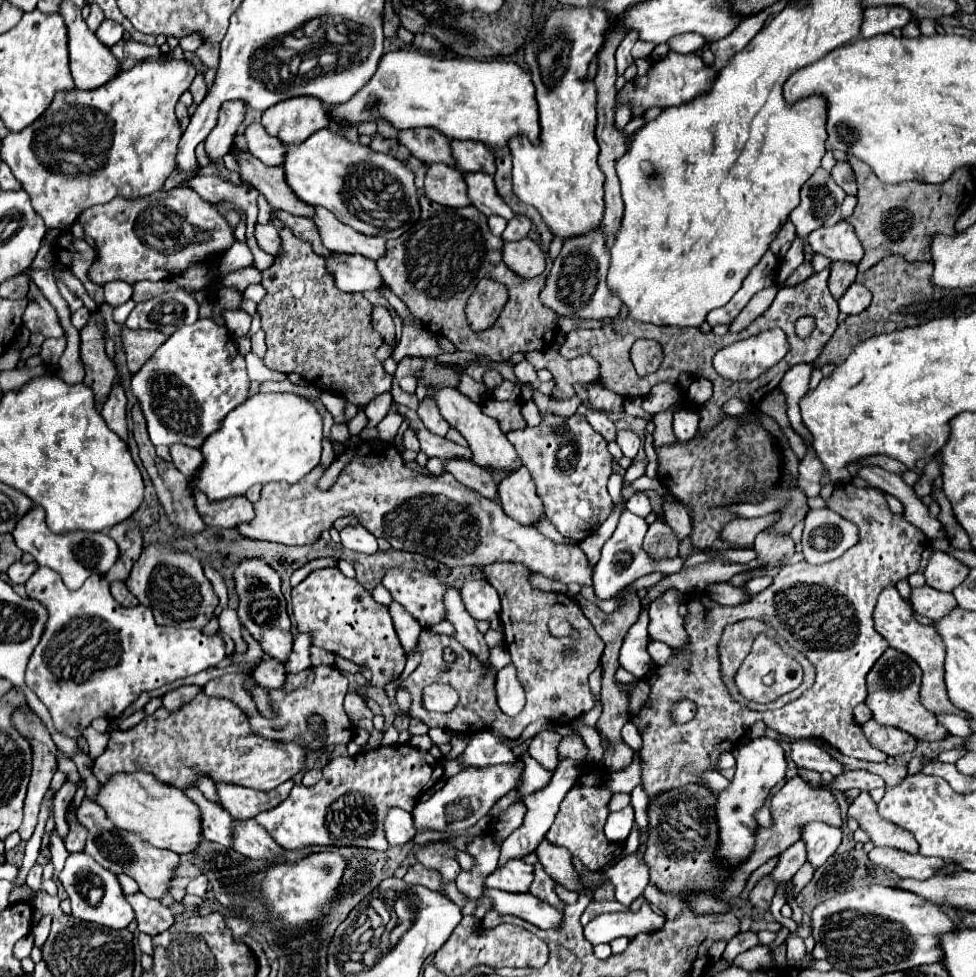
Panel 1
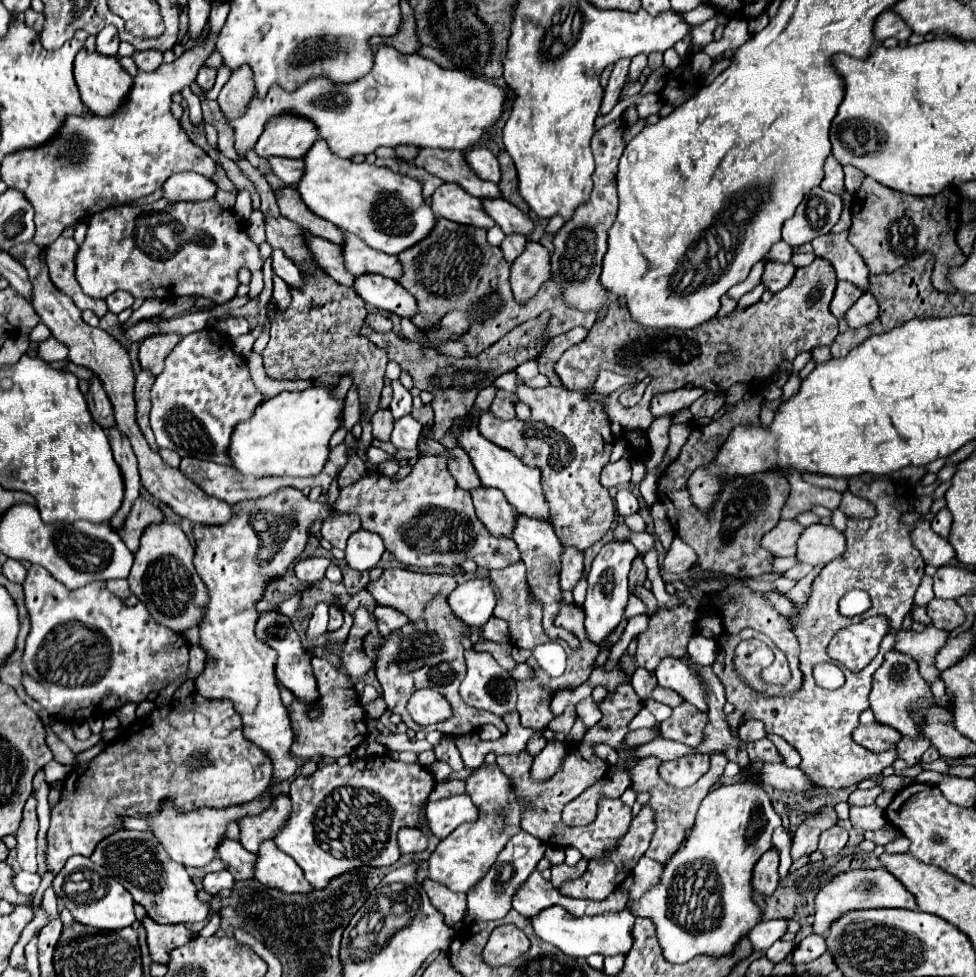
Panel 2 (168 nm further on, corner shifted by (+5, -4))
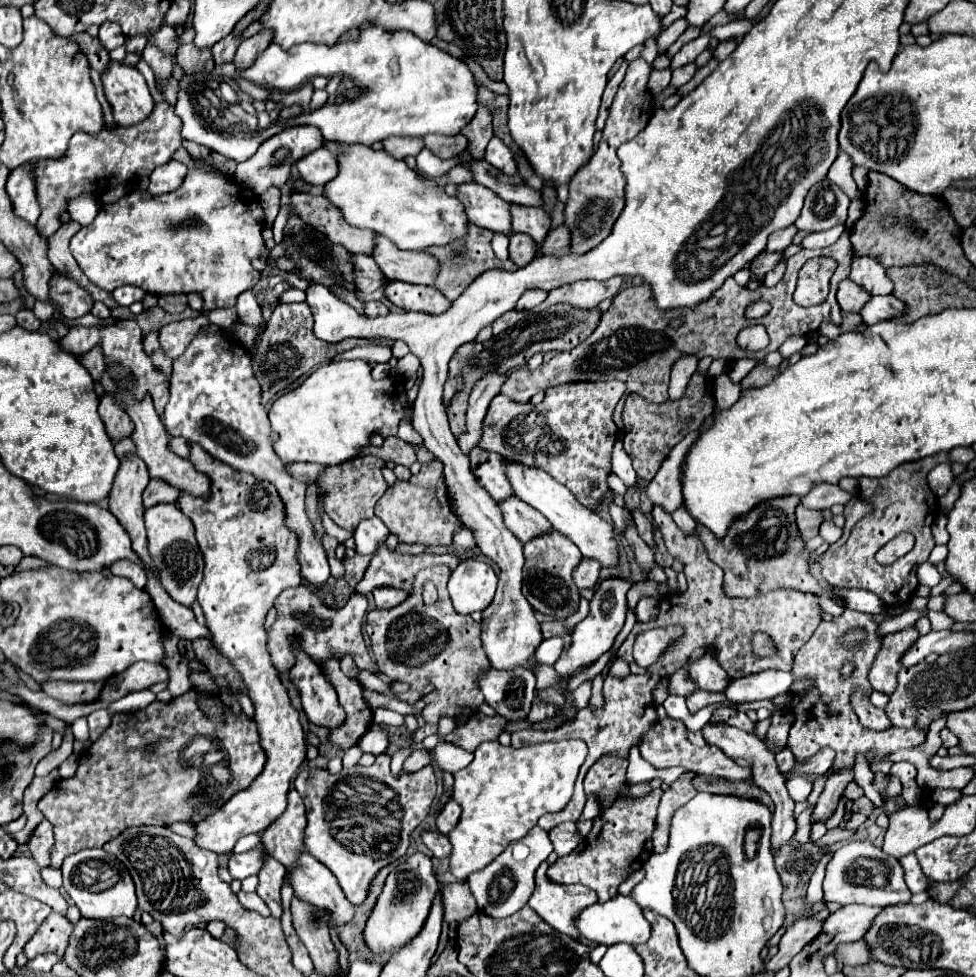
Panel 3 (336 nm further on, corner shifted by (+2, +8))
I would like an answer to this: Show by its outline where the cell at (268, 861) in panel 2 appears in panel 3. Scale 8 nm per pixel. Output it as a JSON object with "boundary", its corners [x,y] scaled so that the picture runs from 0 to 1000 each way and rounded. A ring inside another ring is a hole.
{"boundary":[[[319,874],[304,876],[304,882],[294,888],[292,903],[298,905],[302,917],[306,917],[308,921],[337,931],[343,946],[351,946],[362,940],[362,927],[351,917],[343,897]]]}

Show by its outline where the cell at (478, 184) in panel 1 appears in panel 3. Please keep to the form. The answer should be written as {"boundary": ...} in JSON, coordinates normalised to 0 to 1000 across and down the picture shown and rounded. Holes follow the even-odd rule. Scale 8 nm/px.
{"boundary":[[[524,209],[524,233],[526,233],[526,237],[538,237],[550,250],[554,250],[558,240],[563,237],[563,229],[565,229],[565,225],[554,213]]]}

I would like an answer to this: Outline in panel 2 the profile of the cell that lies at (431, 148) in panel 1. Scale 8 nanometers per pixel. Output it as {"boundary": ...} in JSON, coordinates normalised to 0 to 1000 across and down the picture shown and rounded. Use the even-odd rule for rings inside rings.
{"boundary":[[[432,151],[428,162],[424,164],[428,172],[449,180],[455,186],[465,186],[475,192],[480,199],[488,203],[514,203],[514,197],[508,188],[492,184],[480,166],[475,164],[475,156],[461,156],[461,154],[445,154]]]}

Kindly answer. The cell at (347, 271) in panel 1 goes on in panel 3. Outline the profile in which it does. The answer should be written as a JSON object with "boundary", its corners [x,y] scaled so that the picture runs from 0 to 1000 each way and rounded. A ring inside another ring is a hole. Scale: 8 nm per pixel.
{"boundary":[[[397,287],[397,291],[392,291],[392,299],[405,313],[409,313],[413,317],[429,317],[429,319],[440,319],[440,321],[452,321],[462,311],[444,293],[413,291],[411,287]]]}

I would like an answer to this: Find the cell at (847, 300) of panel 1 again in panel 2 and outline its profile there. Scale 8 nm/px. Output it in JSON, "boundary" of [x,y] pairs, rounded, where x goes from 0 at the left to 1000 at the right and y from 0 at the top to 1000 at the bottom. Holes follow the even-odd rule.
{"boundary":[[[883,301],[881,307],[867,319],[867,330],[869,334],[873,336],[881,336],[881,334],[889,334],[893,332],[902,321],[902,315],[900,315],[900,309],[893,301]]]}

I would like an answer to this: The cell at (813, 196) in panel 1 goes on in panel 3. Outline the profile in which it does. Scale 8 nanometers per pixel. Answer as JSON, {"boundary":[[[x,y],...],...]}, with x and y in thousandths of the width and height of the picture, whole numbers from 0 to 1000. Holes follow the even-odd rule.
{"boundary":[[[841,184],[827,197],[815,231],[821,237],[847,235],[856,229],[866,229],[868,215],[870,203],[864,199],[864,194],[849,184]]]}

